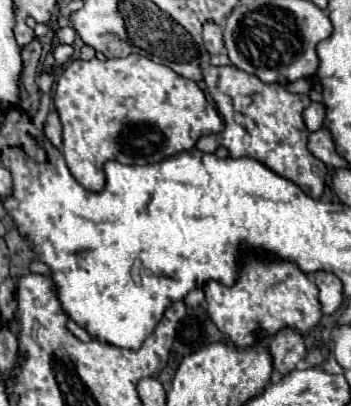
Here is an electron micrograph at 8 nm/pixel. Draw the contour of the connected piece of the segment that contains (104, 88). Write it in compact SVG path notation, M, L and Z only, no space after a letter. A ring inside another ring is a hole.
M128 55L124 59L90 59L90 61L70 61L58 77L54 91L54 105L64 127L64 145L62 155L74 179L92 193L98 193L104 179L104 163L114 159L124 165L150 165L164 161L166 157L188 151L196 145L202 135L220 133L224 121L218 111L206 101L206 95L200 91L196 81L190 81L174 73L166 65L158 65L144 55Z

